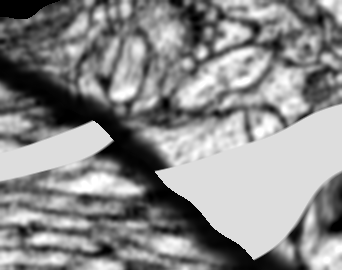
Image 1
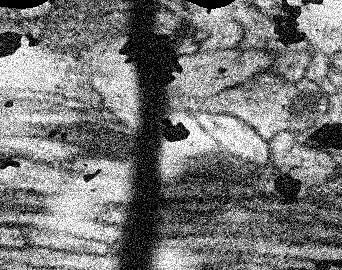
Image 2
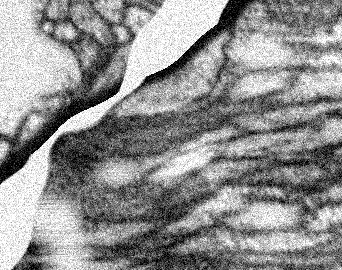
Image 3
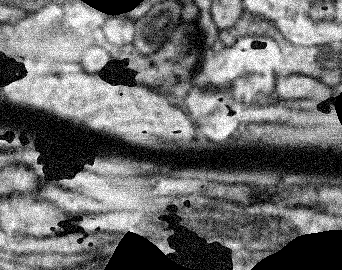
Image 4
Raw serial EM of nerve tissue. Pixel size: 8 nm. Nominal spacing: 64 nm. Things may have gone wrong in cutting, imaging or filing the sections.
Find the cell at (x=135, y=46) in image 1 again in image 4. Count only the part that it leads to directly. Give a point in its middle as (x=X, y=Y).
(x=119, y=29)

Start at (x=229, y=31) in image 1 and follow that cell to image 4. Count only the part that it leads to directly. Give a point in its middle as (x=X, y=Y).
(x=227, y=9)

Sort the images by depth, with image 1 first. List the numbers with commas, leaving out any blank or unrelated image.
1, 2, 3, 4

